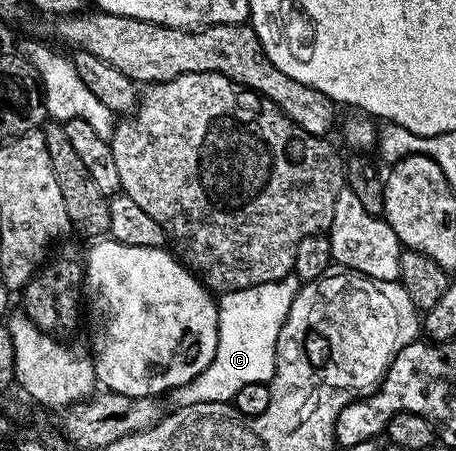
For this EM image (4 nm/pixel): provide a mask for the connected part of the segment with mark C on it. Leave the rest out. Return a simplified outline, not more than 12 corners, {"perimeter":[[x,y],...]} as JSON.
{"perimeter":[[296,275],[224,291],[211,364],[172,407],[270,383]]}

